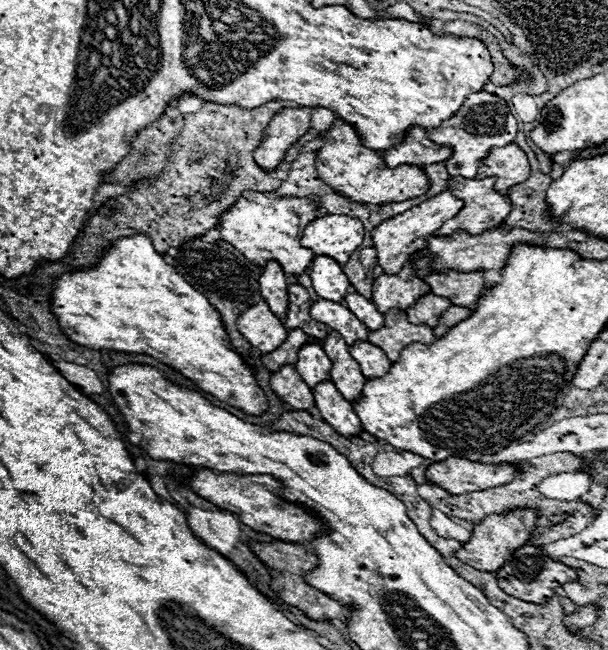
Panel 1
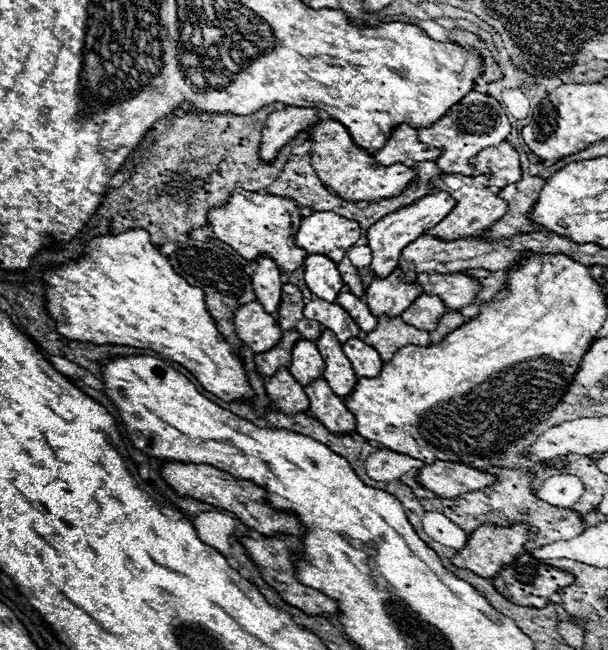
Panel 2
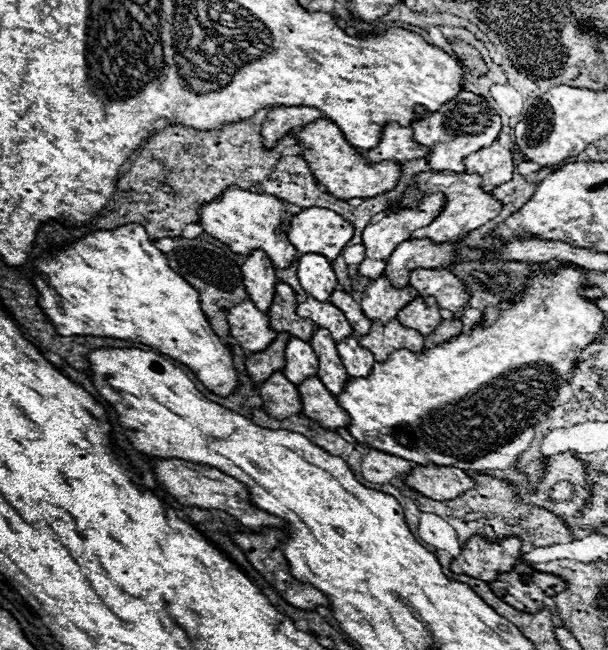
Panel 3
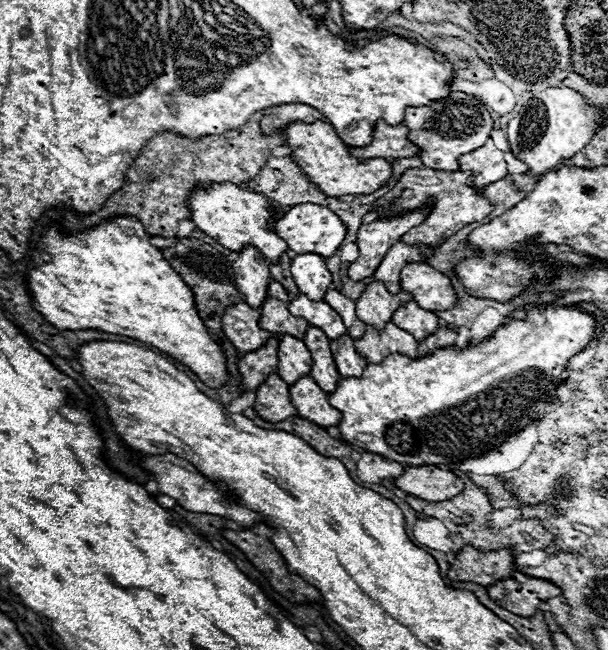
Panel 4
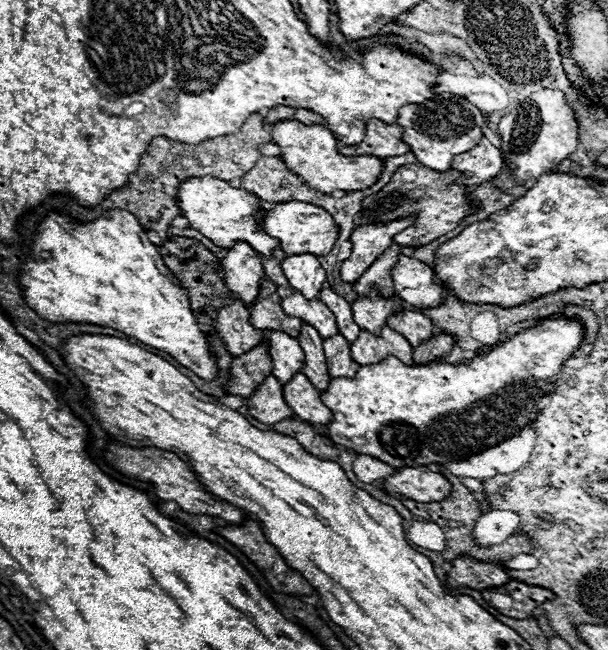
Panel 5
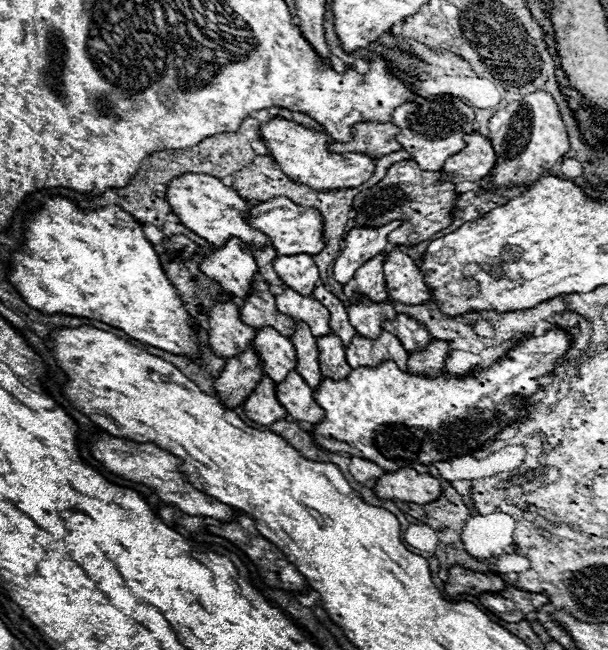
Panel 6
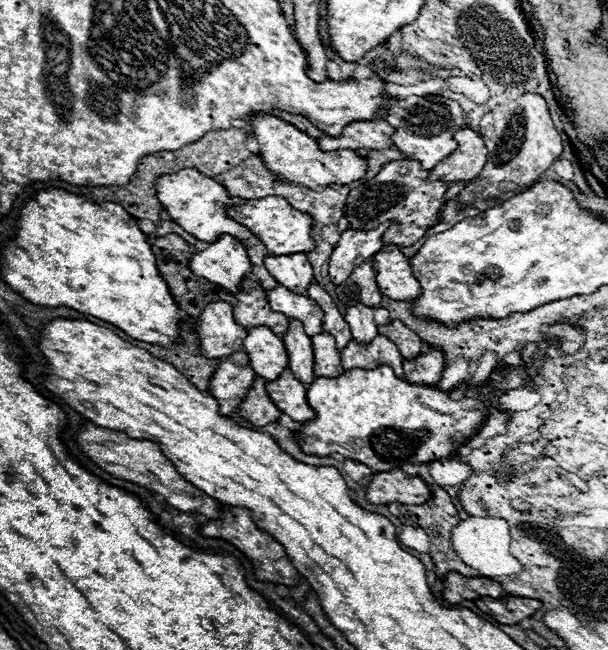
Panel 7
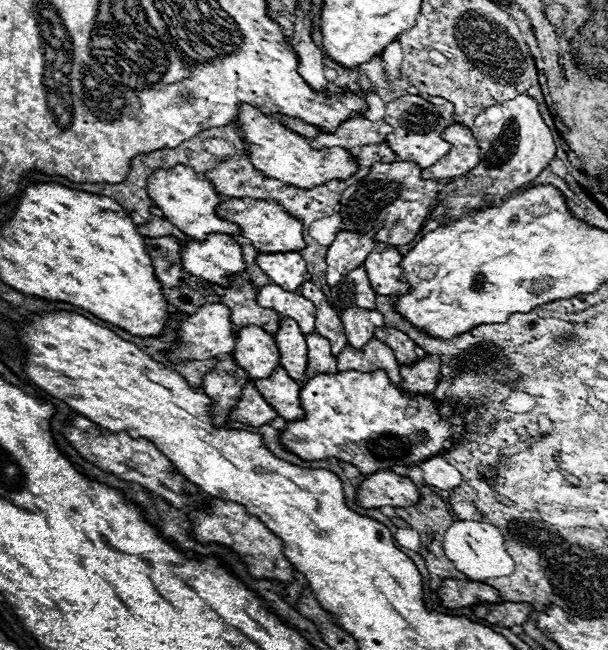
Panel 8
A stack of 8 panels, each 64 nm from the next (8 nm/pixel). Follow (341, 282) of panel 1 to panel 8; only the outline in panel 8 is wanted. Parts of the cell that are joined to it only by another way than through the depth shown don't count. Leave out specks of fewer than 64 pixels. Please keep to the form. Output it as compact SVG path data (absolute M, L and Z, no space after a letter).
M260 252L256 256L256 264L272 280L272 284L288 292L296 292L300 284L308 278L306 262L298 252Z

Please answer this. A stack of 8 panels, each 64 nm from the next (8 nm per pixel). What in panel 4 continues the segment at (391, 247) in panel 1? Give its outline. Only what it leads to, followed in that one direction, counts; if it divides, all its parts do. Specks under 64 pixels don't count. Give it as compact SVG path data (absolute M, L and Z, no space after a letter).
M428 206L406 212L398 218L378 220L372 224L362 224L356 234L358 244L358 258L348 264L348 278L350 280L364 280L374 274L380 260L386 256L388 248L400 240L402 234L406 234L412 226L418 226L424 222L428 214Z

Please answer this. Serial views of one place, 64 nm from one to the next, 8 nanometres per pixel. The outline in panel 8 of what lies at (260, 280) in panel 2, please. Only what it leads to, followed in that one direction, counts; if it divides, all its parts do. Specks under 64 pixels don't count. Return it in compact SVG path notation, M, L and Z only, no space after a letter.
M210 234L204 242L182 244L182 266L188 274L208 278L208 282L228 286L226 276L246 268L240 244L228 234Z

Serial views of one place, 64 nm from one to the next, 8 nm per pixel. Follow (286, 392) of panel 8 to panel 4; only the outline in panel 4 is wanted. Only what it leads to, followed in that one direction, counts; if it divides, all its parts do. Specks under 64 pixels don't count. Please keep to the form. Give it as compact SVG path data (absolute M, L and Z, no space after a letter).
M302 376L290 386L290 402L302 418L312 418L324 428L340 422L340 412L328 404L328 394L310 376Z

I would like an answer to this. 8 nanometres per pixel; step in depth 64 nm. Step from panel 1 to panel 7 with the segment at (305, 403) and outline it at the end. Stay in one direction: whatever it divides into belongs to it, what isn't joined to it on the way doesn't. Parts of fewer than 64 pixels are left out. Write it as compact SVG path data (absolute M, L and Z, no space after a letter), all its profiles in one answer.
M256 378L254 384L250 386L246 398L242 400L242 404L238 406L238 414L240 418L248 420L254 426L266 426L270 422L276 422L278 416L282 414L274 402L270 402L266 390L264 390L266 380L264 378Z

